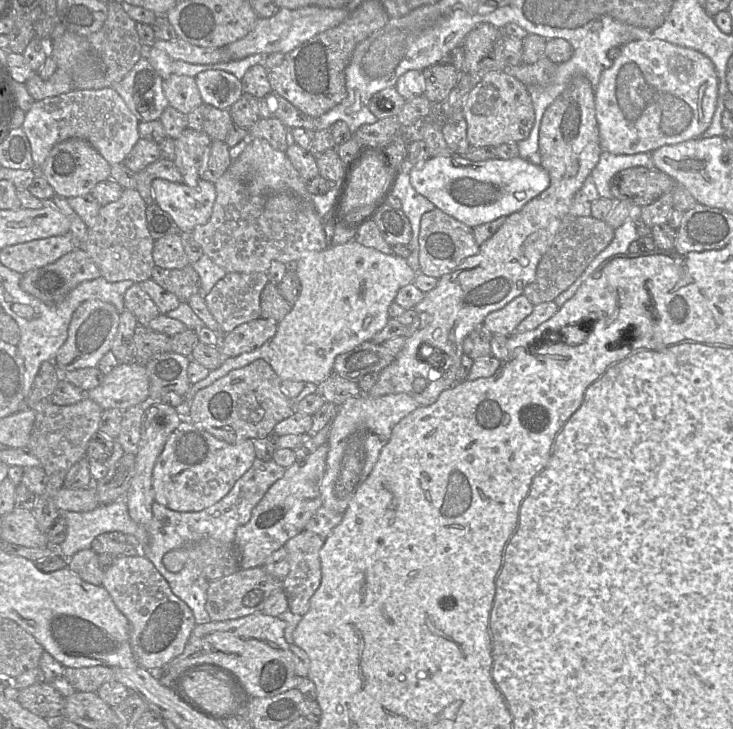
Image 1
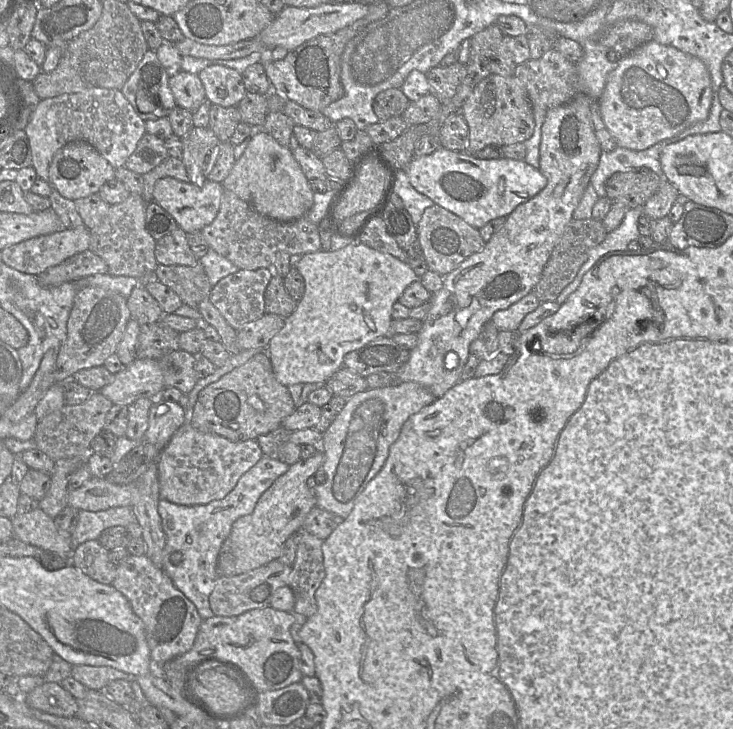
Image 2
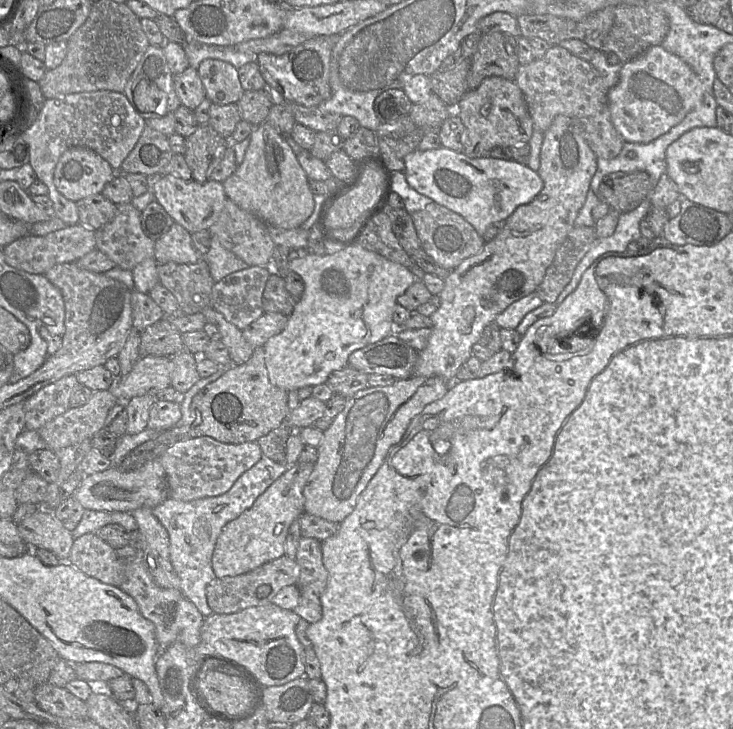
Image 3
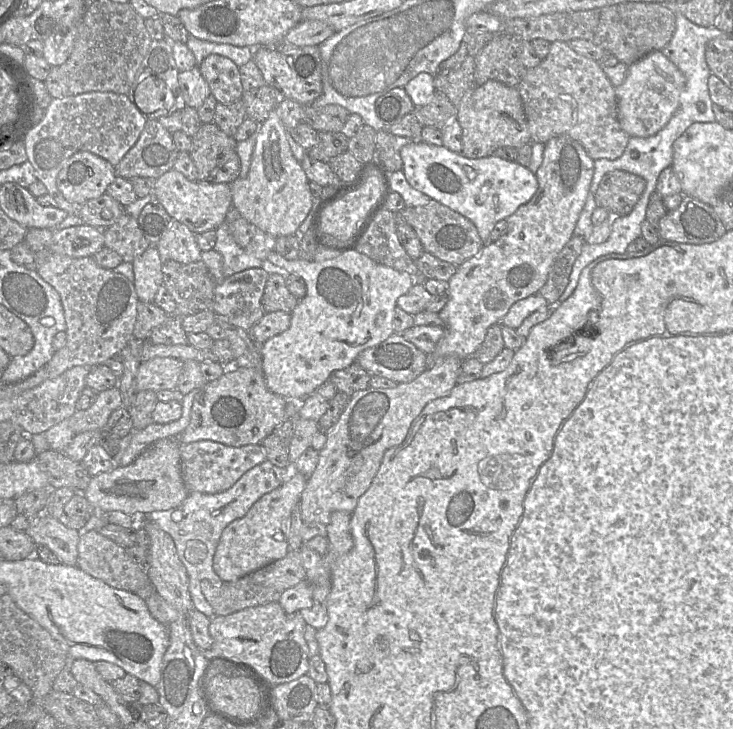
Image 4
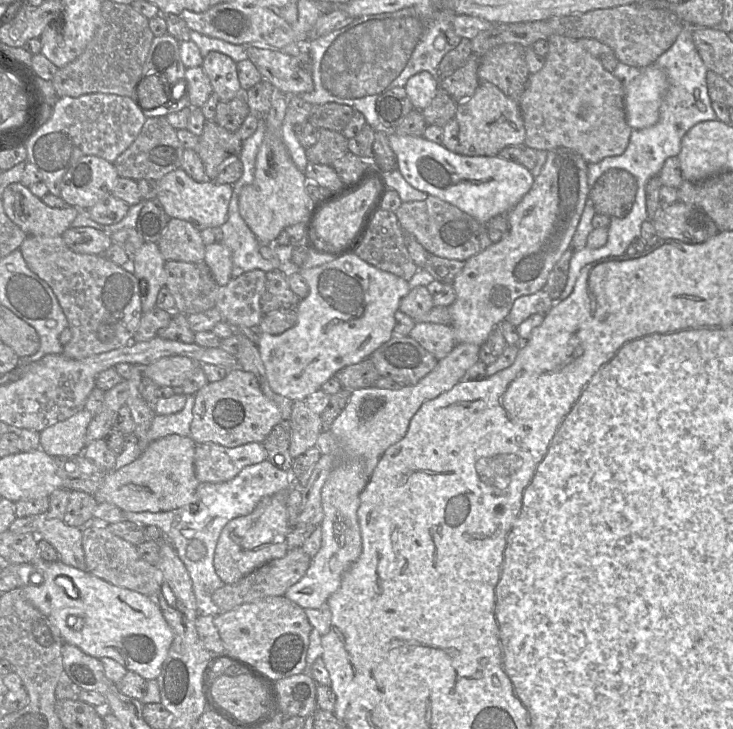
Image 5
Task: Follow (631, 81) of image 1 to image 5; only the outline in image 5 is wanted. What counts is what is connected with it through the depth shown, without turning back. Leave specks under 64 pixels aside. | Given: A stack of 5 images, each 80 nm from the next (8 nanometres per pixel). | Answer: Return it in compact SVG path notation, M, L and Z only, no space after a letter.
M651 64L625 85L625 112L628 125L634 129L653 126L659 119L659 108L668 87L665 72Z

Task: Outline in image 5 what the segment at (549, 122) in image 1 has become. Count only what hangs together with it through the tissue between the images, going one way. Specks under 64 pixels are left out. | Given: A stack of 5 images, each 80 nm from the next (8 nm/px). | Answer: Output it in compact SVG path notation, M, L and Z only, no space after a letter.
M560 147L548 151L546 162L535 177L531 189L520 202L507 213L508 232L497 243L469 258L452 284L456 300L450 306L452 328L457 344L469 343L481 346L486 342L493 327L506 320L514 301L525 295L542 290L549 273L571 246L590 187L587 182L588 163L575 151Z

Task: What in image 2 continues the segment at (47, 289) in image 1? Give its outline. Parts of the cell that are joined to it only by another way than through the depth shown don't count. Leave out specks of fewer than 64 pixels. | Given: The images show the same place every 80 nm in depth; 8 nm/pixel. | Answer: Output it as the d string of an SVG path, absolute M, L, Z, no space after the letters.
M88 249L48 268L36 275L36 279L41 287L50 288L66 282L74 282L87 276L106 273L108 273L107 264Z

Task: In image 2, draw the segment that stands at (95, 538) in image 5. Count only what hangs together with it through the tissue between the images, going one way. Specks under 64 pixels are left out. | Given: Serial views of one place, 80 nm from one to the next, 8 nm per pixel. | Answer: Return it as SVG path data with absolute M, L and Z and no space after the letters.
M88 540L72 551L69 562L97 582L110 585L115 579L117 565L110 561L109 553L98 540Z

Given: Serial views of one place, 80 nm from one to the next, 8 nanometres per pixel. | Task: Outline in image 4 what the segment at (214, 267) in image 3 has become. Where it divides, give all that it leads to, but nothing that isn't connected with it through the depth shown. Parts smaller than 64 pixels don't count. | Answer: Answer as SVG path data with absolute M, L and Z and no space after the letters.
M226 221L216 229L216 238L214 249L223 258L223 275L225 278L250 268L262 268L268 274L284 276L289 274L269 260L261 260L241 248L229 233Z

